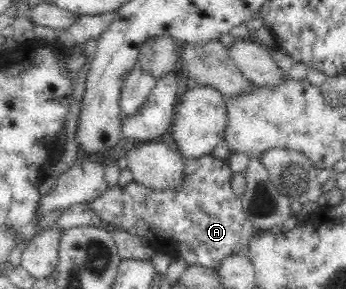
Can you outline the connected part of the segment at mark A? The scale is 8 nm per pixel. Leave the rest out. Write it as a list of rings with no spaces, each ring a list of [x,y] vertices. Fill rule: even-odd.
[[[212,154],[191,160],[185,158],[186,177],[184,185],[177,190],[153,191],[136,182],[125,187],[111,185],[98,199],[89,202],[87,208],[102,222],[123,230],[132,236],[141,238],[144,243],[153,247],[156,252],[171,254],[185,259],[188,265],[199,265],[217,270],[227,256],[244,253],[251,237],[258,232],[243,214],[242,201],[233,192],[231,177],[233,173],[227,160],[215,158]]]

